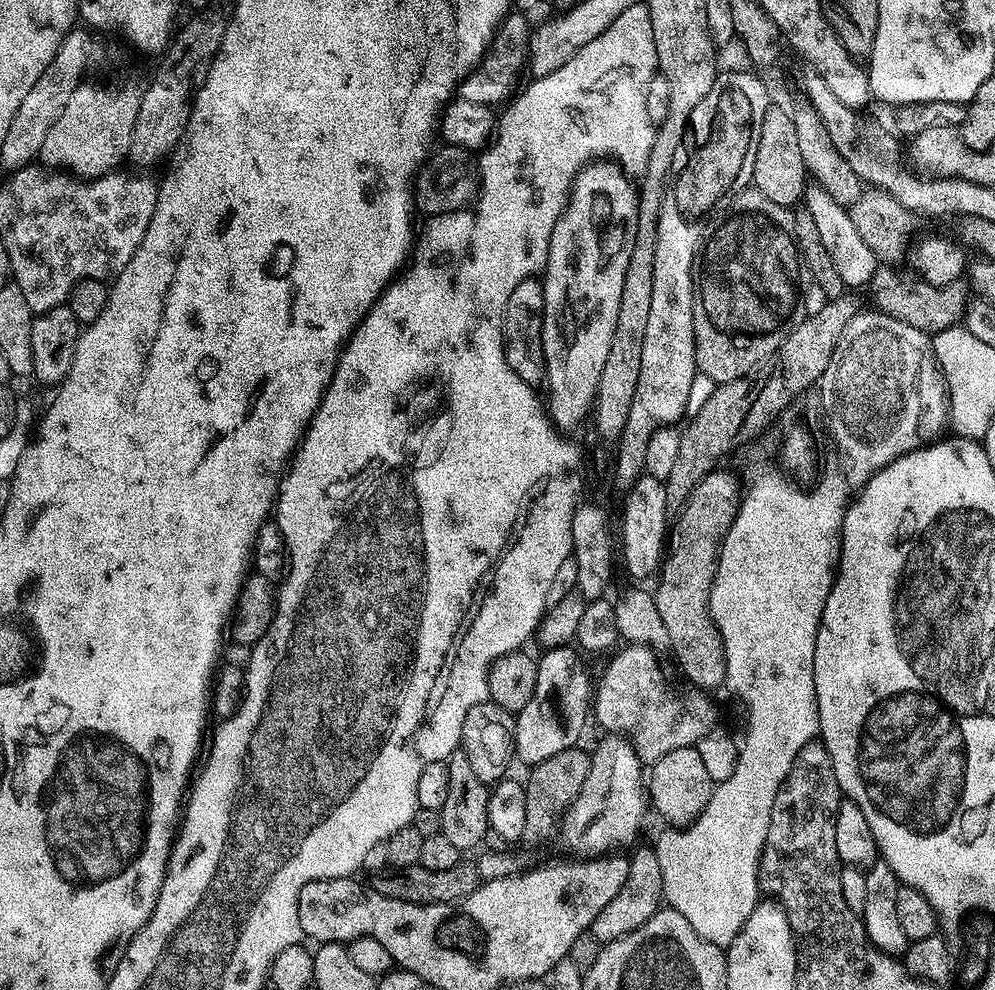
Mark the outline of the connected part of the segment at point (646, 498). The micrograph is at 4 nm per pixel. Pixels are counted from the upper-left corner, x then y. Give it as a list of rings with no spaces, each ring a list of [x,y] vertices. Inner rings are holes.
[[[642,475],[638,478],[638,482],[634,482],[634,486],[627,492],[626,497],[623,499],[624,502],[624,521],[620,524],[620,534],[624,538],[624,566],[628,570],[629,574],[633,576],[633,581],[636,582],[644,582],[644,579],[647,576],[655,577],[657,573],[661,570],[661,563],[665,559],[666,555],[666,541],[669,539],[670,533],[670,517],[666,514],[666,483],[665,481],[659,480],[658,478],[654,478],[650,475]]]

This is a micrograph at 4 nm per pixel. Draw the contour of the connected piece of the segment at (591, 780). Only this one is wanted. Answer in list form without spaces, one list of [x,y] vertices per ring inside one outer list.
[[[615,734],[603,738],[605,740],[597,746],[596,753],[591,753],[592,765],[586,774],[586,782],[578,798],[574,798],[568,808],[558,832],[559,839],[564,839],[576,854],[592,854],[597,850],[624,850],[627,844],[635,845],[636,835],[644,824],[644,815],[650,812],[650,801],[646,795],[646,772],[631,740]]]

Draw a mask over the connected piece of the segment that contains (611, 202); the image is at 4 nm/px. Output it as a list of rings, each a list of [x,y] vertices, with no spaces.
[[[601,158],[587,164],[572,182],[572,195],[564,208],[560,221],[556,223],[554,234],[550,236],[550,250],[548,251],[548,264],[542,273],[542,287],[544,290],[544,310],[540,321],[540,351],[544,361],[543,383],[548,383],[548,396],[546,407],[552,418],[553,424],[561,433],[571,433],[571,428],[576,428],[584,419],[589,419],[596,403],[596,391],[602,382],[602,370],[606,367],[606,358],[610,355],[610,344],[614,342],[614,328],[618,326],[618,305],[622,302],[622,282],[626,282],[626,266],[630,266],[630,254],[634,254],[634,234],[638,230],[638,192],[632,189],[629,173],[625,172],[619,164]]]

